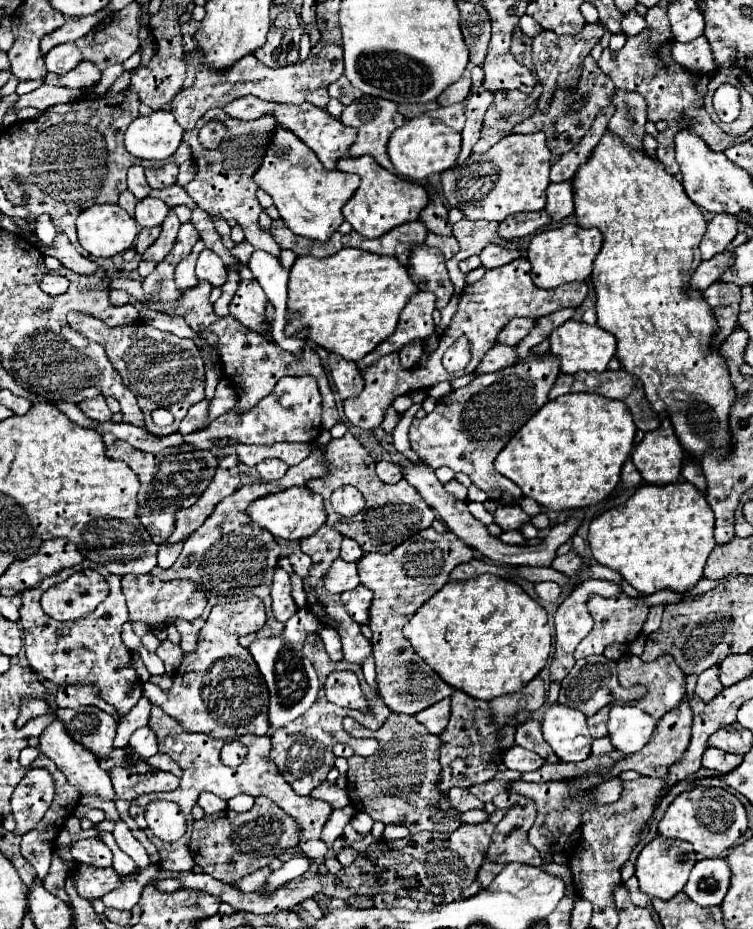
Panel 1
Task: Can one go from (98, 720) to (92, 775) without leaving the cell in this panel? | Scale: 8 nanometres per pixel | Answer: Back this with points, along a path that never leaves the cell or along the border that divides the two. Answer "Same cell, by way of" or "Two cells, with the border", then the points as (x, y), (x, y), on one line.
Two cells, with the border (57, 719), (63, 722), (67, 733), (79, 745), (85, 747), (87, 751), (91, 751), (99, 760)

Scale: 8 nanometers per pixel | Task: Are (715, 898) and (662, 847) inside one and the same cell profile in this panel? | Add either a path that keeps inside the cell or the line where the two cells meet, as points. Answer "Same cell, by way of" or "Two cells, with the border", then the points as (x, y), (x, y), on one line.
Two cells, with the border (683, 891), (685, 885), (687, 884), (687, 881), (689, 880), (691, 869), (693, 869), (695, 863), (699, 860), (699, 857)

